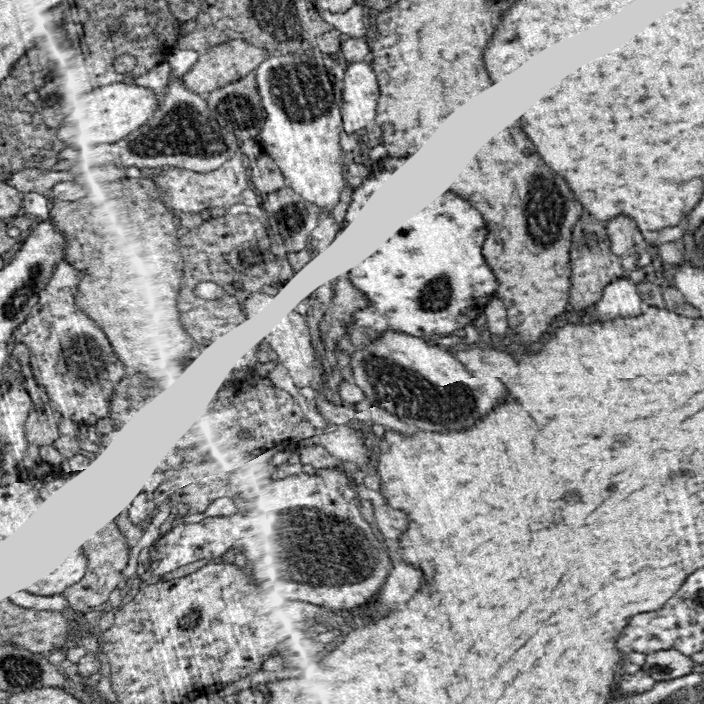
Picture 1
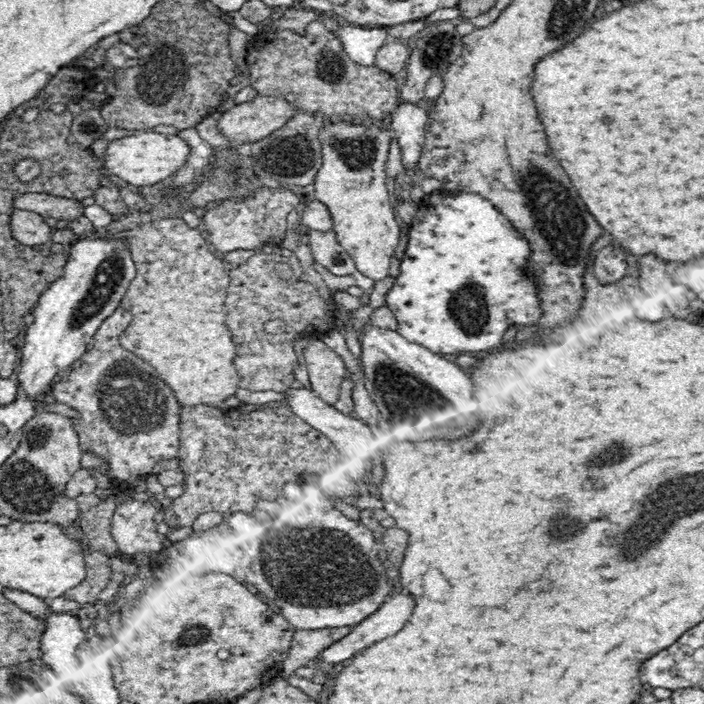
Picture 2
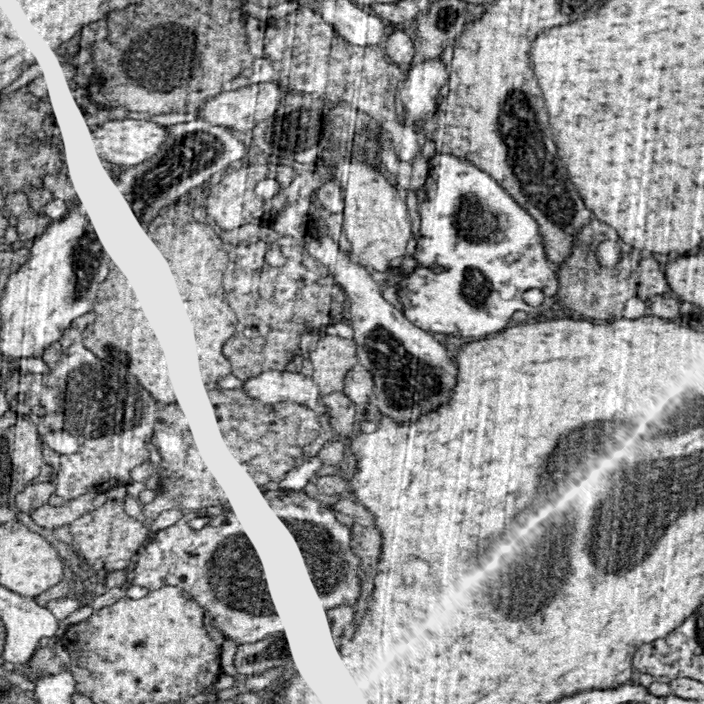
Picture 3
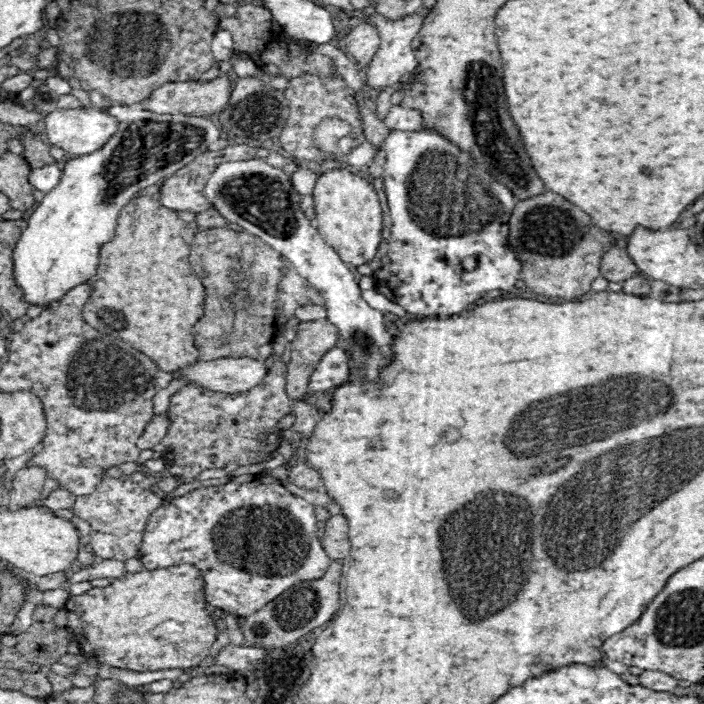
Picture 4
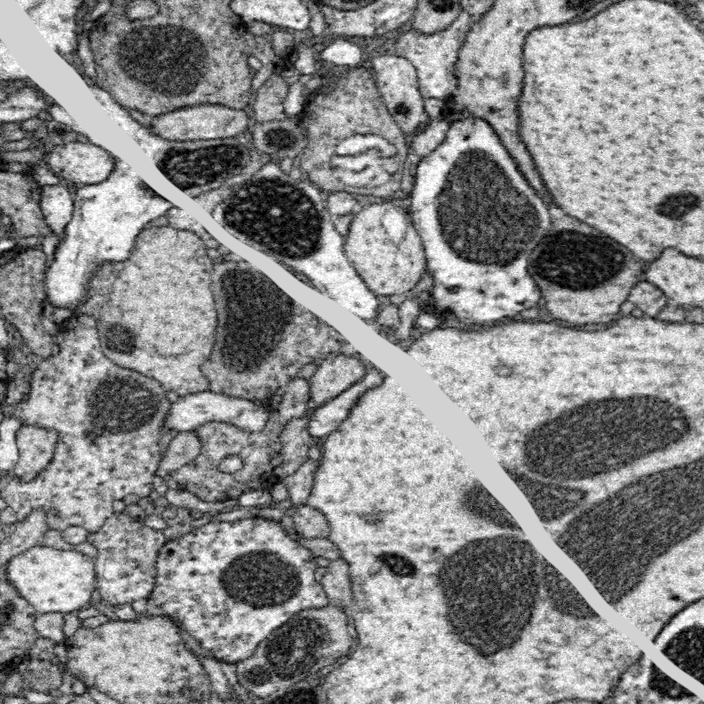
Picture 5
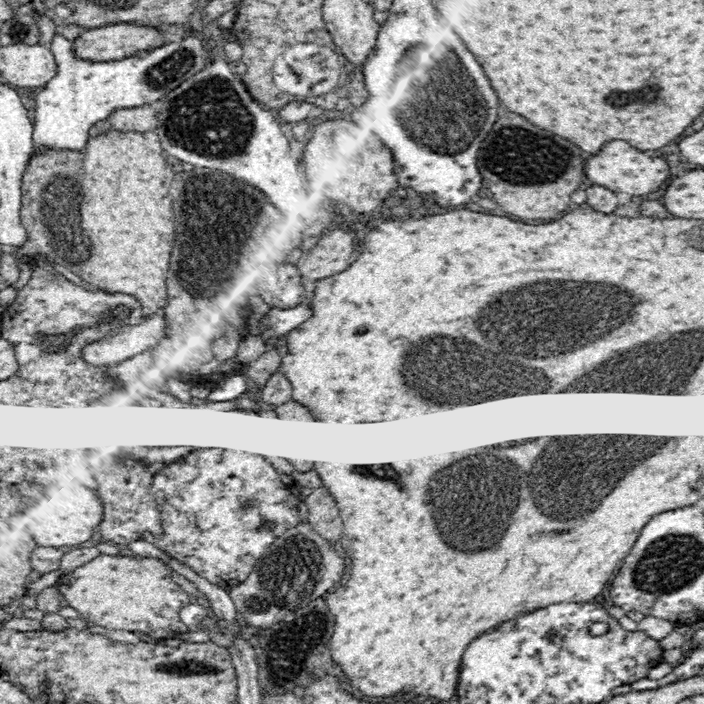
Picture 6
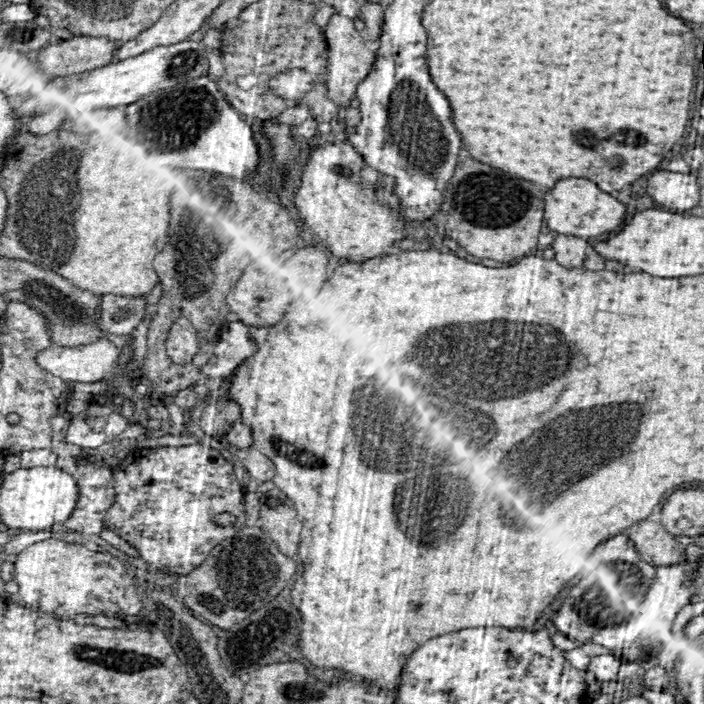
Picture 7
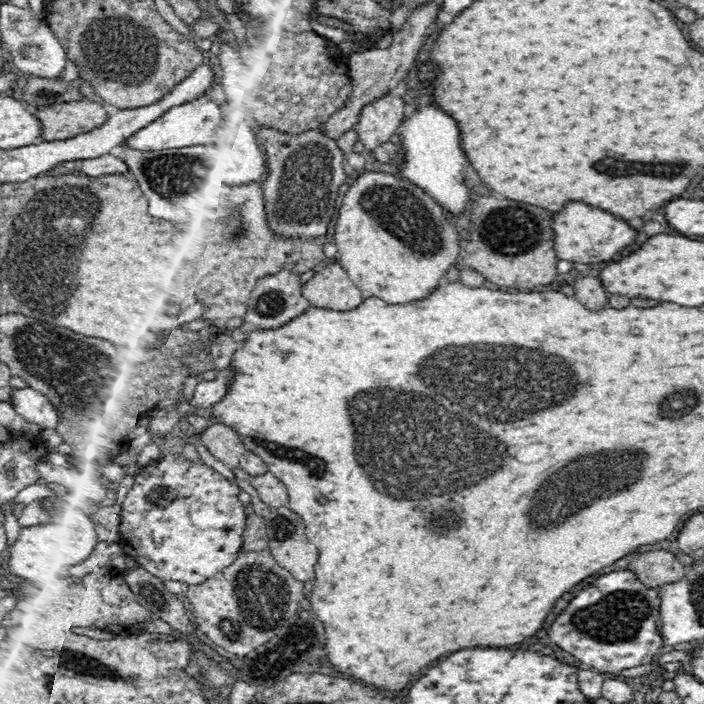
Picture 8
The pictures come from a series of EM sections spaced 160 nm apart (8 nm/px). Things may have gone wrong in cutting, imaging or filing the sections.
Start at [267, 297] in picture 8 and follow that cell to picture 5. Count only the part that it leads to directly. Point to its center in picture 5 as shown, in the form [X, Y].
[218, 440]

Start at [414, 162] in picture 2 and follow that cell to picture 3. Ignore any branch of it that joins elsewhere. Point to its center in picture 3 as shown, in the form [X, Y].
[420, 93]

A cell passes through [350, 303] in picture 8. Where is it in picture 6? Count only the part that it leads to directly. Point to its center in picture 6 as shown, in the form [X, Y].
[334, 254]

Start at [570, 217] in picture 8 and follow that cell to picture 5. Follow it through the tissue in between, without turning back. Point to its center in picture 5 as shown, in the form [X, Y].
[700, 284]

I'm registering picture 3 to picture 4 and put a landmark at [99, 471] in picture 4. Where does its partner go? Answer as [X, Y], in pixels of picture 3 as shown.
[94, 497]

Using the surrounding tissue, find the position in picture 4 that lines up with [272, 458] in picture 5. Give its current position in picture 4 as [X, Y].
[258, 423]

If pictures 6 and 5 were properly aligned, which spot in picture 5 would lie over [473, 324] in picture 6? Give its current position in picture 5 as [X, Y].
[505, 435]

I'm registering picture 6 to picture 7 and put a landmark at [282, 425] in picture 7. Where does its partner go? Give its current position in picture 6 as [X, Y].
[314, 390]

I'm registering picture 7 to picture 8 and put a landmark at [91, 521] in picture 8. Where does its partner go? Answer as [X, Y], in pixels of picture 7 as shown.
[85, 480]

